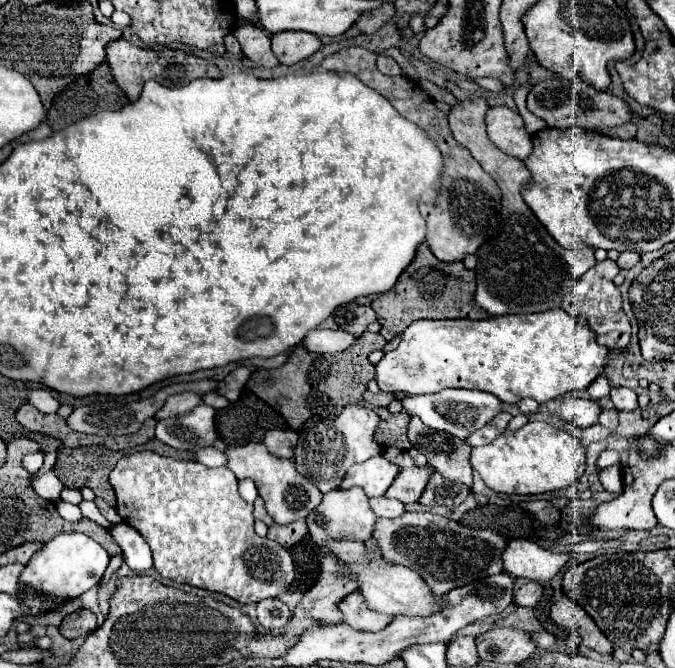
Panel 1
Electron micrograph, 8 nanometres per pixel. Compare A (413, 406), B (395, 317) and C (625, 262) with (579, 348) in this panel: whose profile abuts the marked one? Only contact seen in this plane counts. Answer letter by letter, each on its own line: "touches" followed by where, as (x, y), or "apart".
A: touches (459, 388)
B: touches (445, 318)
C: apart

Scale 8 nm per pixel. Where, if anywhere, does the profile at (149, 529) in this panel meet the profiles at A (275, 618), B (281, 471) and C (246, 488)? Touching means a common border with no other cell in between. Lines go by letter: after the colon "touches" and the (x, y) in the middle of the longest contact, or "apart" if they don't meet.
A: touches (268, 598)
B: touches (231, 471)
C: touches (242, 497)

